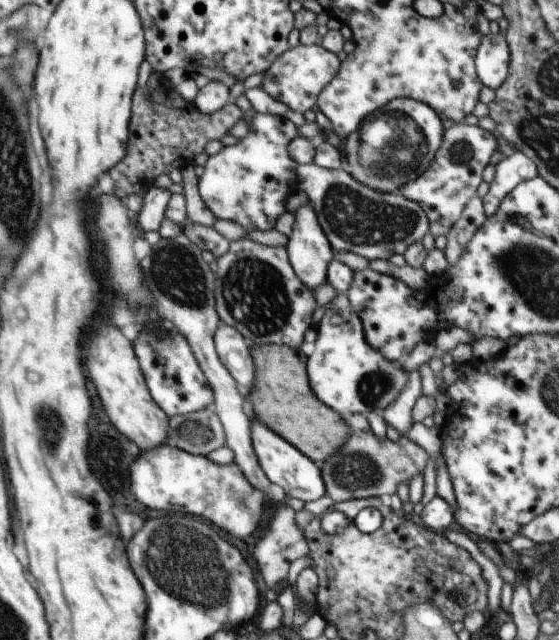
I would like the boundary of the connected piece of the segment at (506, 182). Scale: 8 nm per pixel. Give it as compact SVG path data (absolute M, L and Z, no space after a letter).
M516 151L495 166L495 178L490 183L488 194L482 199L487 217L493 216L501 206L502 200L521 182L533 180L539 176L532 156L527 158L524 152Z

